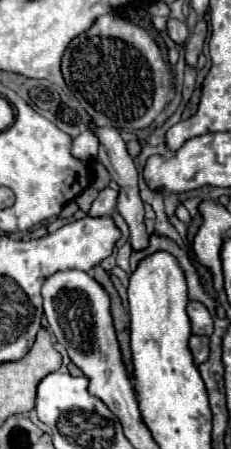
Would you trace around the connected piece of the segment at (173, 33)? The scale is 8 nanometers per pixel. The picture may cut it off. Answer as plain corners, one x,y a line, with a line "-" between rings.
174,18
168,20
168,34
176,44
184,44
188,40
188,36
190,36
186,24
180,22
180,20
174,20

